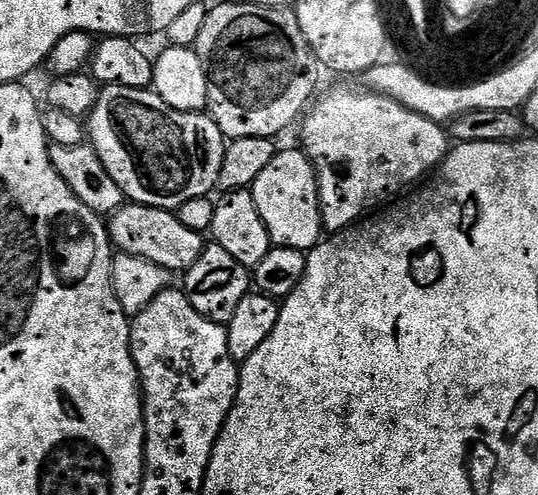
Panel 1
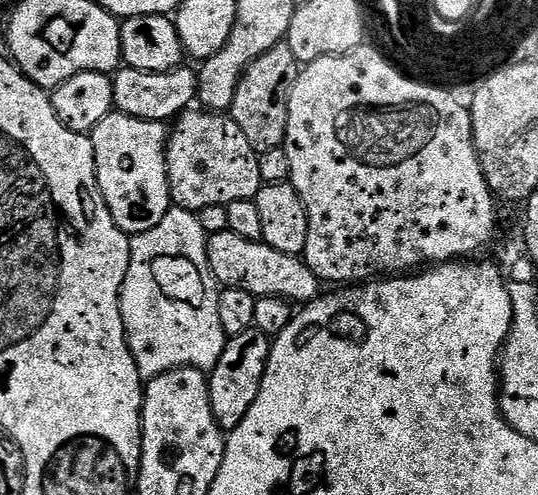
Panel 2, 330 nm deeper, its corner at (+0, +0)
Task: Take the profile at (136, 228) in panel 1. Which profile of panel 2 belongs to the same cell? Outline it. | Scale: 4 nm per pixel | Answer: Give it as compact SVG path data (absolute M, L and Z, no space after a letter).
M229 231L214 233L208 238L208 261L217 284L246 290L257 298L283 296L289 302L307 302L322 292L320 277L312 273L301 257L282 254L282 250L274 250L274 246L263 240L247 240Z

